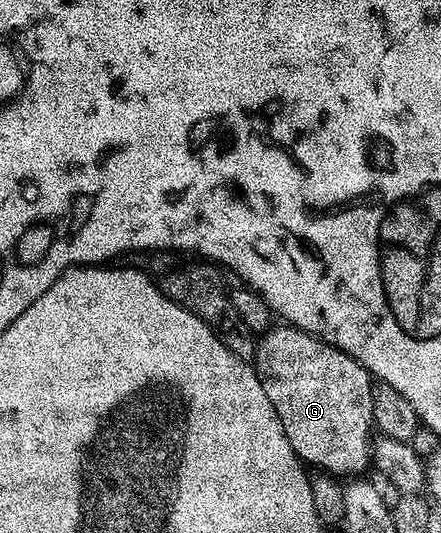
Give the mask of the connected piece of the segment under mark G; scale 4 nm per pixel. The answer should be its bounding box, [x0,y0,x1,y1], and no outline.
[253,324,373,476]

